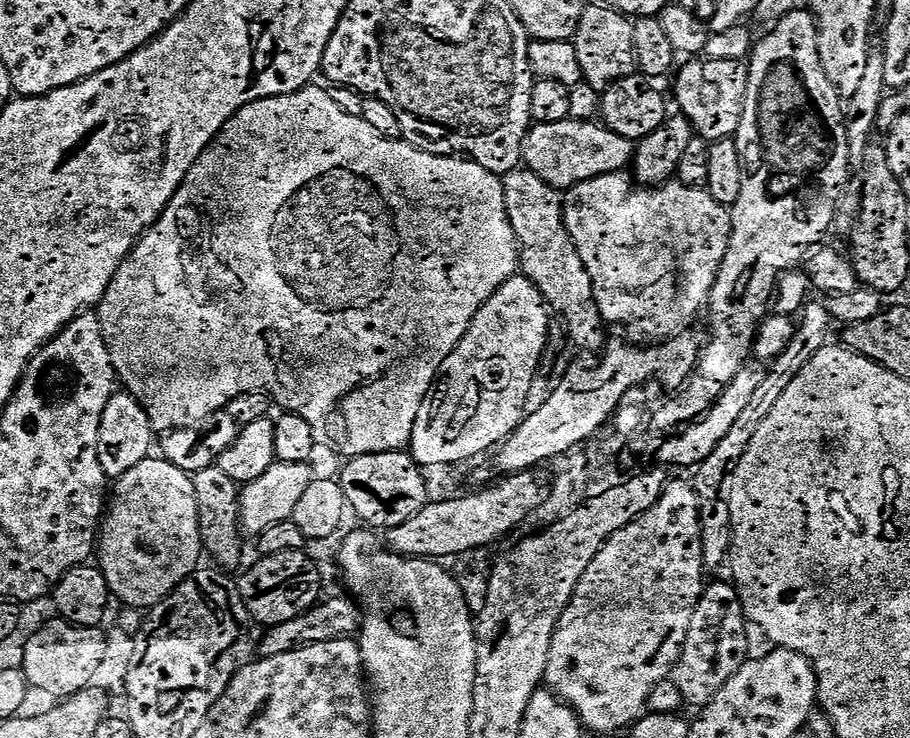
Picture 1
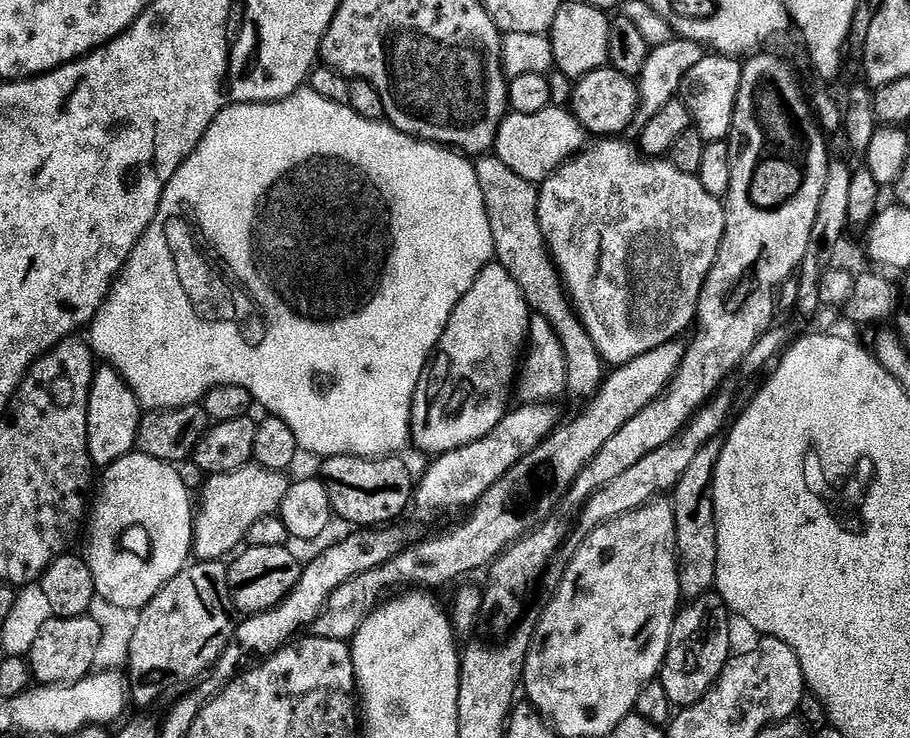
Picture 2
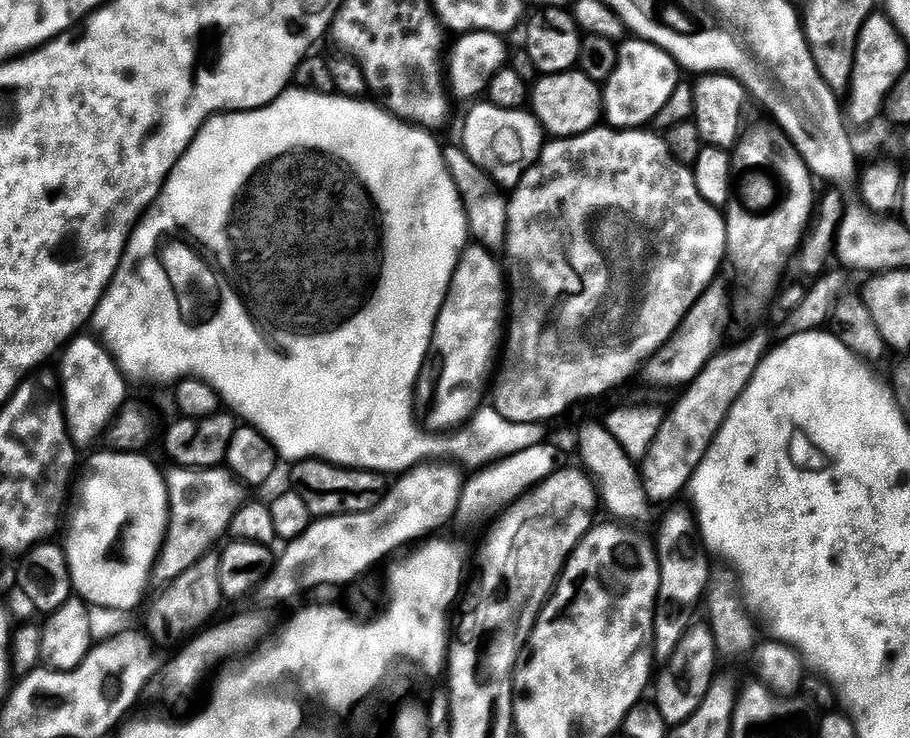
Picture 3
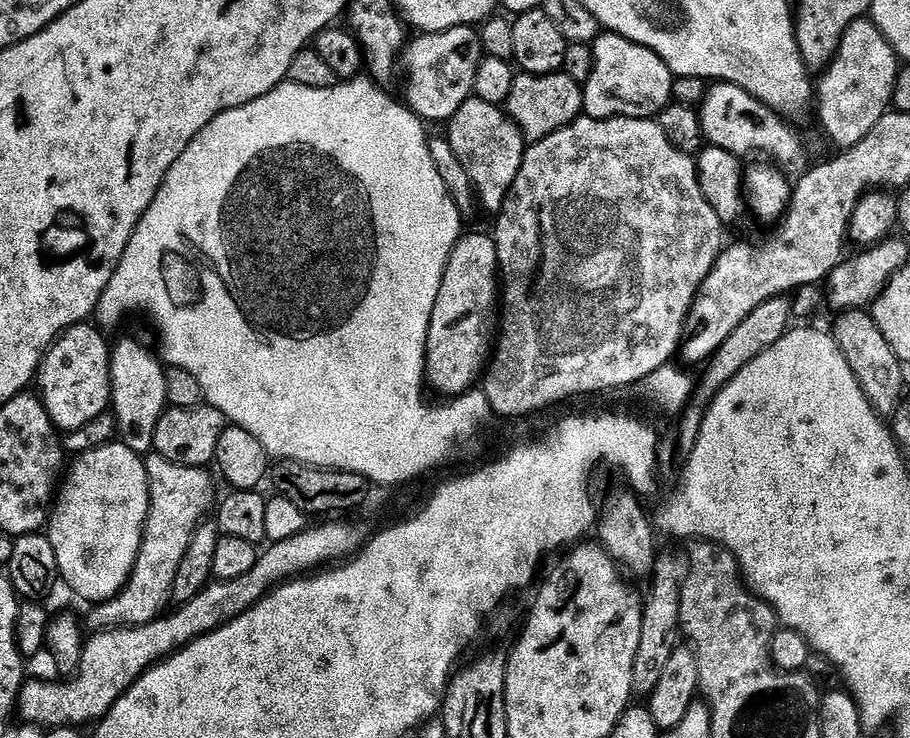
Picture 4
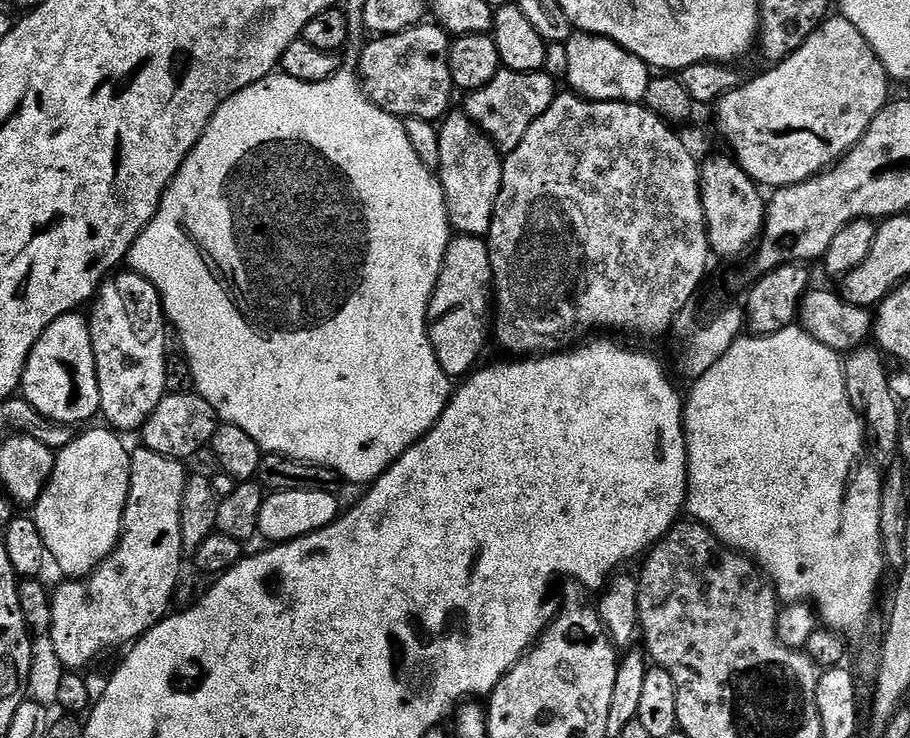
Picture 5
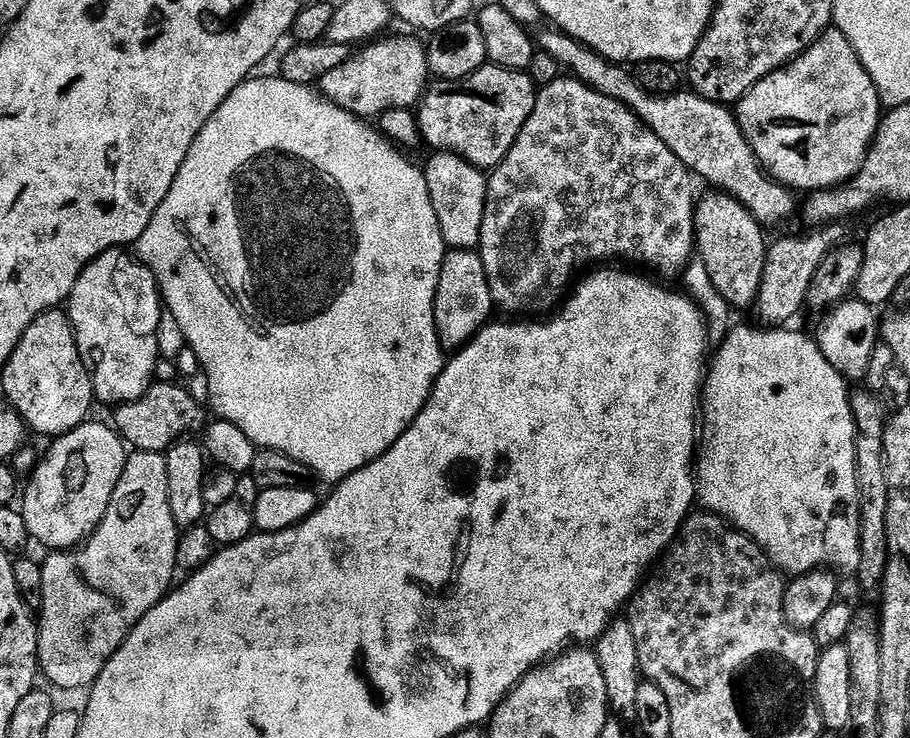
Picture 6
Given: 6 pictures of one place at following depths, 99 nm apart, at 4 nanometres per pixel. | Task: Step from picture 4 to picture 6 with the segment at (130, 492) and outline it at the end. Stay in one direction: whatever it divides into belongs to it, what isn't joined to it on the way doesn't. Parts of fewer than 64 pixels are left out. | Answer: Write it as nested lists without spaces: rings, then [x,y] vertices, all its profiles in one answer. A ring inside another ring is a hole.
[[[92,423],[79,424],[77,428],[70,430],[64,436],[55,437],[51,441],[52,449],[45,456],[43,453],[42,459],[31,473],[32,481],[29,482],[28,489],[25,492],[23,489],[22,511],[28,527],[28,535],[35,543],[37,540],[38,543],[45,544],[48,550],[72,550],[83,545],[102,522],[110,506],[110,498],[122,478],[126,459],[124,441],[120,439],[115,427],[108,425],[107,428],[104,424]]]

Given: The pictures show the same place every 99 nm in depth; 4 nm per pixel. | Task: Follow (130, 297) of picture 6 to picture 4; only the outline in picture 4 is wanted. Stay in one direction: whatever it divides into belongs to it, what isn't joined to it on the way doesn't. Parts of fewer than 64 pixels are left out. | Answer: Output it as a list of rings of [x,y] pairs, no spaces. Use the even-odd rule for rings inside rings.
[[[122,340],[111,349],[109,355],[110,406],[112,410],[114,408],[114,414],[121,421],[120,426],[124,430],[145,430],[151,434],[167,407],[165,367],[158,358],[157,360],[134,340]]]

